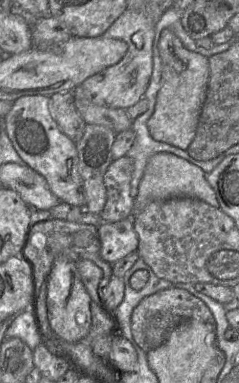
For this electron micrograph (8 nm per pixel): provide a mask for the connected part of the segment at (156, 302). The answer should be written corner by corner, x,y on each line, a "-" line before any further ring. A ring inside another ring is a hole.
173,287
163,289
143,298
134,308
131,316
131,330
135,342
145,352
161,346
167,341
173,330
188,319
200,320
216,336
216,322
207,305
188,291

